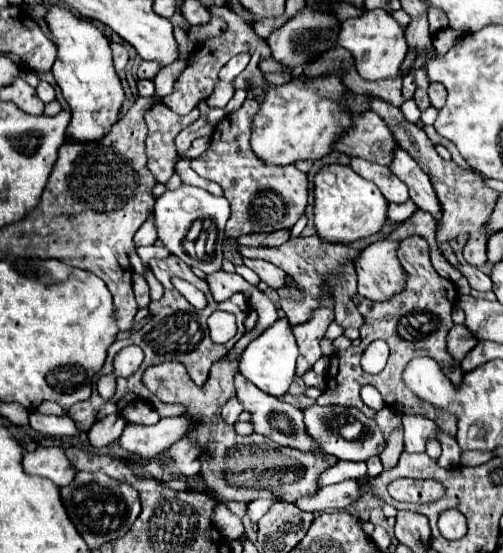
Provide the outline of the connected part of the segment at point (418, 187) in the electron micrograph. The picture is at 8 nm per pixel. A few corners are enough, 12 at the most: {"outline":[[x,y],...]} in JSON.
{"outline":[[395,147],[389,169],[409,187],[419,209],[441,217],[429,177],[407,151]]}

